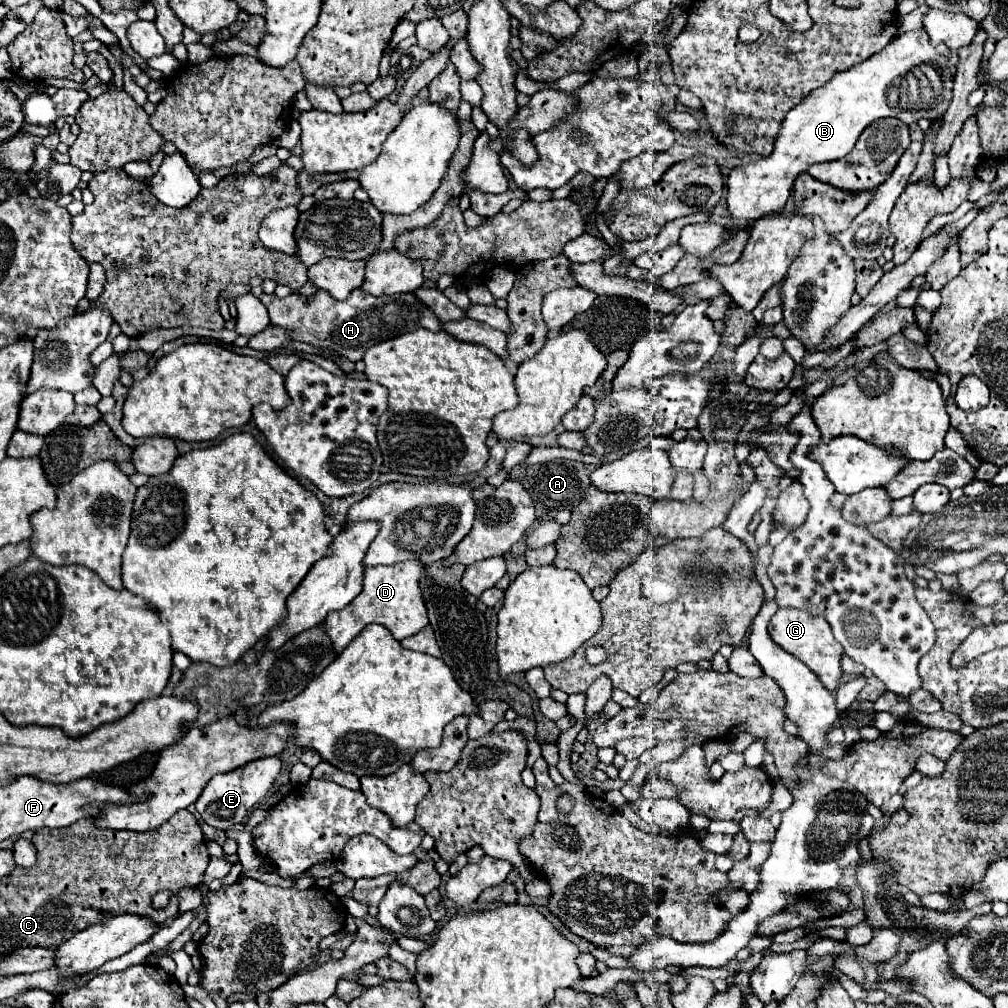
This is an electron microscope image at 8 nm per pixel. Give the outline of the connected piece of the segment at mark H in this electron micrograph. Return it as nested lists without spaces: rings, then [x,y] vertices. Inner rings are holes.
[[[355,288],[347,300],[333,300],[333,296],[323,290],[317,290],[317,294],[313,296],[291,294],[287,298],[277,298],[275,294],[261,294],[259,300],[269,310],[271,324],[289,330],[293,340],[307,342],[311,346],[333,348],[351,362],[359,362],[365,350],[371,348],[371,344],[379,344],[405,332],[413,332],[415,328],[441,332],[443,326],[441,320],[433,314],[433,310],[425,306],[413,292],[377,298],[365,294],[361,288]]]

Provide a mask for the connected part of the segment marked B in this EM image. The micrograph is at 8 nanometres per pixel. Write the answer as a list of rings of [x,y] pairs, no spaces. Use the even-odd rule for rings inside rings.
[[[925,30],[905,32],[893,38],[881,52],[847,68],[845,72],[837,72],[827,84],[805,96],[801,104],[785,116],[773,154],[755,164],[731,170],[727,180],[727,206],[735,218],[735,226],[729,230],[727,238],[739,228],[747,228],[747,222],[751,220],[781,212],[793,188],[793,180],[811,164],[847,156],[859,134],[871,122],[889,116],[899,118],[905,124],[913,124],[919,118],[937,118],[931,104],[923,104],[921,92],[929,80],[919,66],[931,62],[931,58],[945,58],[947,52],[947,46],[933,46]]]

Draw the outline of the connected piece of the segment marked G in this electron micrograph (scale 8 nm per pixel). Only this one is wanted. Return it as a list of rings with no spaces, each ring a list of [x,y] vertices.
[[[779,608],[769,622],[769,636],[785,652],[799,658],[805,666],[809,666],[813,672],[817,672],[819,680],[825,684],[825,688],[829,688],[829,692],[835,692],[839,688],[839,682],[841,682],[841,676],[843,676],[843,670],[841,670],[843,648],[835,640],[829,624],[823,616],[811,616],[807,610]]]

